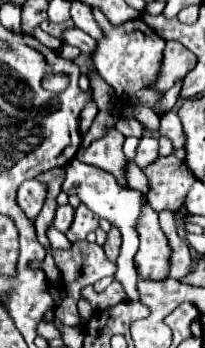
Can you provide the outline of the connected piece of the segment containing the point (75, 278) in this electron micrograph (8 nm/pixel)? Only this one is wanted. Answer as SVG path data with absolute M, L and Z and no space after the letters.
M88 240L72 242L70 250L54 250L52 248L52 256L54 256L54 262L56 262L62 278L64 278L64 294L66 294L66 298L62 300L62 304L56 310L56 316L60 318L60 322L64 326L80 326L80 314L76 310L76 302L80 298L82 288L92 286L96 280L100 280L104 276L112 276L116 270L116 264L106 260L104 250L98 244L90 244Z

